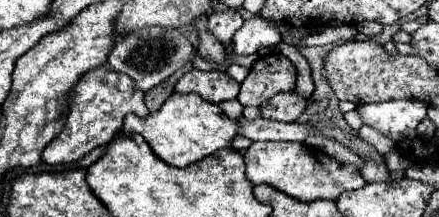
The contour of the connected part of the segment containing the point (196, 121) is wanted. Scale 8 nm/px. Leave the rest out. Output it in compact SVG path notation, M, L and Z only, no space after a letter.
M174 93L164 101L164 105L158 111L150 113L148 117L138 117L134 113L126 115L122 133L142 135L150 145L150 149L164 163L172 167L186 167L190 163L200 161L202 157L216 153L218 149L230 147L230 141L236 135L236 121L226 117L216 103L208 103L200 95Z

